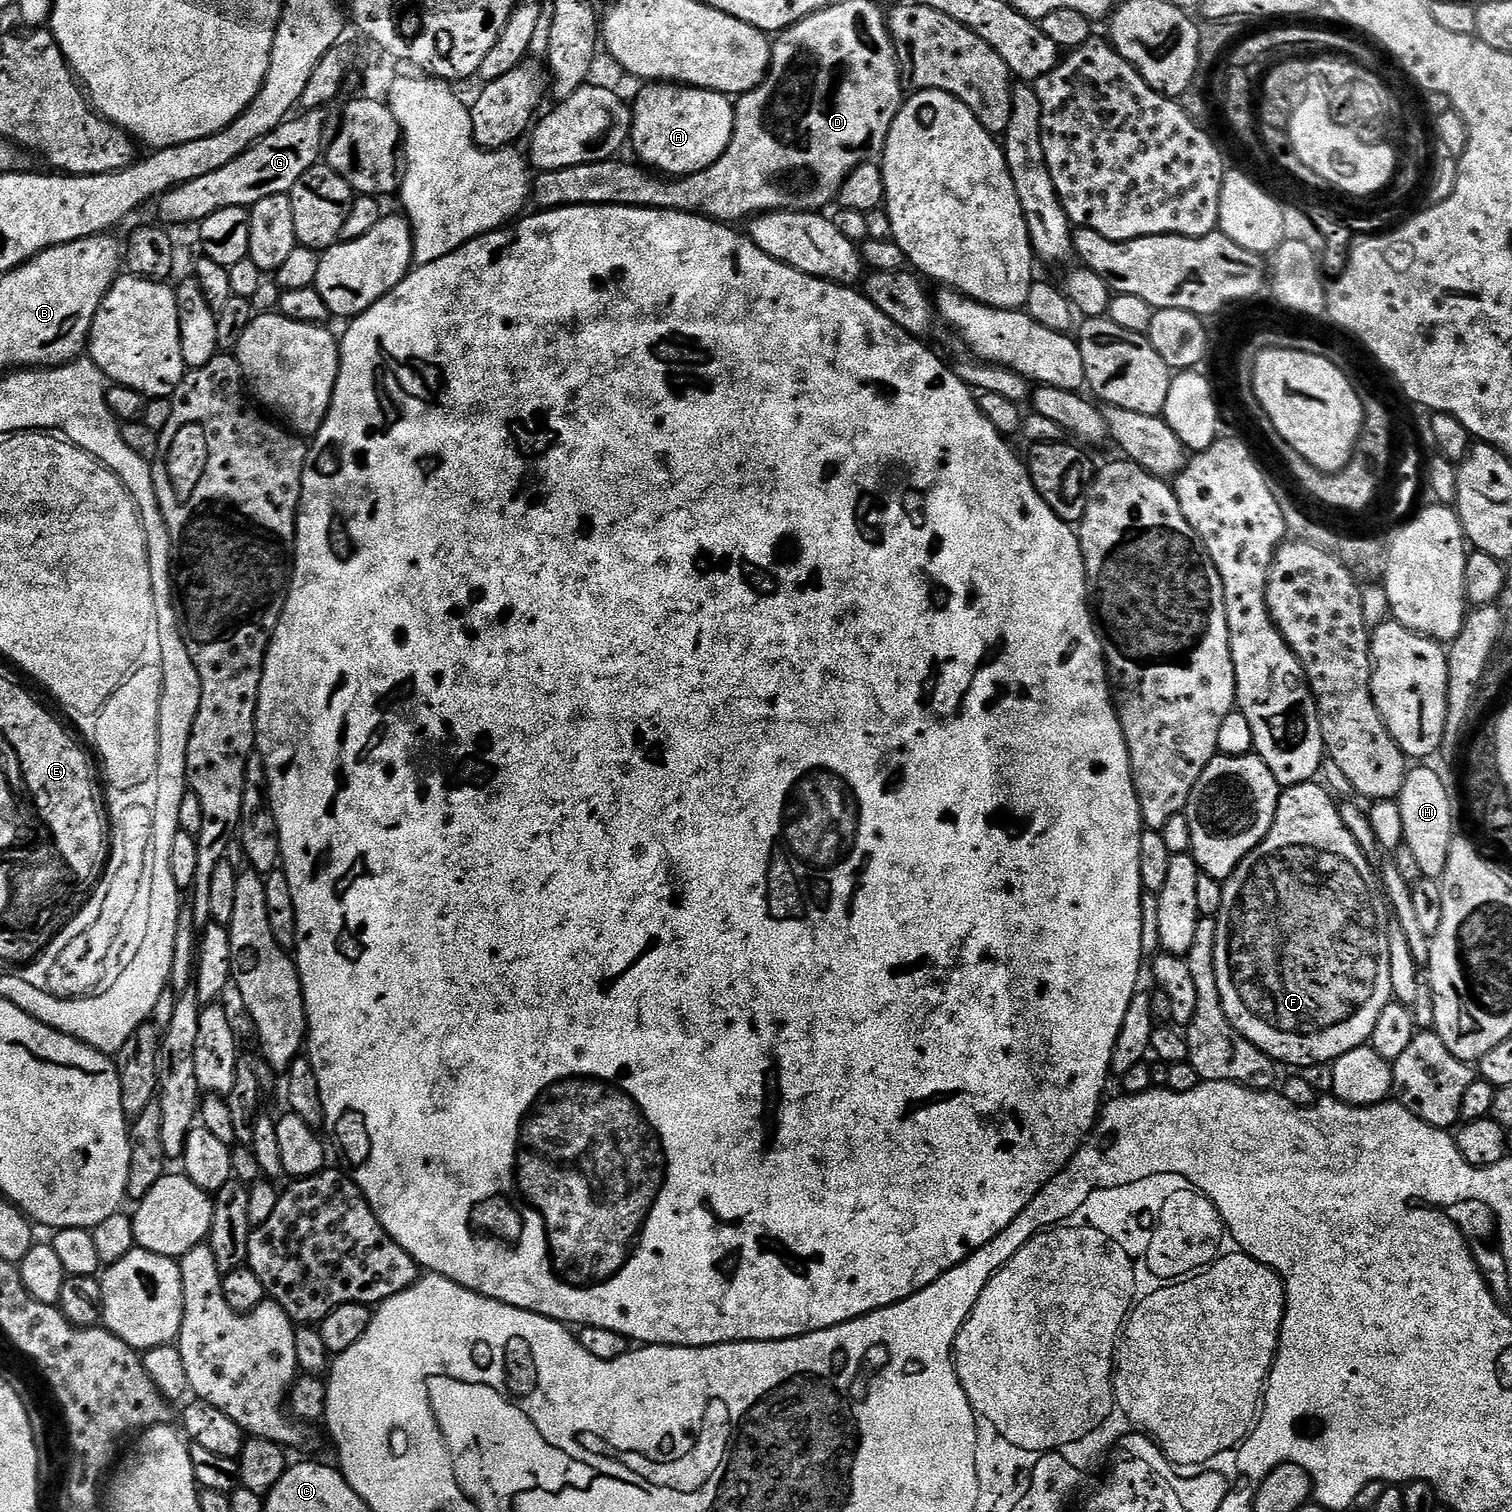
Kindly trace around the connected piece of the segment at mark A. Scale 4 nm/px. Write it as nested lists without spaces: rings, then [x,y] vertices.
[[[649,83],[642,88],[630,107],[632,110],[630,148],[636,151],[635,159],[641,165],[672,178],[689,176],[714,166],[714,162],[722,158],[726,146],[730,146],[730,138],[736,125],[736,110],[733,101],[724,93],[707,92],[704,88],[690,88],[683,84]]]

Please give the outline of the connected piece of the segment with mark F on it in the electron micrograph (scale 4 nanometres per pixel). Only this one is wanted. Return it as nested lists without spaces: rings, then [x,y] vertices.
[[[1309,782],[1306,784],[1296,784],[1292,788],[1284,788],[1280,793],[1280,801],[1276,807],[1274,814],[1274,822],[1270,826],[1270,830],[1266,834],[1266,838],[1262,838],[1262,842],[1254,849],[1250,850],[1250,854],[1246,854],[1246,858],[1242,858],[1240,867],[1235,868],[1229,874],[1227,880],[1223,881],[1224,889],[1222,890],[1222,906],[1220,913],[1216,918],[1216,941],[1214,942],[1214,970],[1218,978],[1218,994],[1222,998],[1222,1006],[1226,1010],[1226,1018],[1230,1018],[1230,1022],[1240,1031],[1248,1041],[1254,1046],[1258,1046],[1258,1050],[1262,1050],[1272,1060],[1284,1064],[1298,1064],[1297,1066],[1305,1066],[1309,1064],[1322,1064],[1336,1060],[1342,1054],[1346,1054],[1355,1048],[1365,1047],[1372,1039],[1372,1031],[1374,1026],[1378,1026],[1378,1014],[1382,1014],[1382,1010],[1386,1010],[1386,1006],[1393,999],[1392,987],[1390,986],[1390,942],[1388,941],[1388,921],[1390,919],[1390,909],[1387,899],[1384,895],[1383,887],[1378,886],[1378,880],[1372,877],[1372,868],[1369,857],[1364,855],[1362,849],[1359,848],[1358,842],[1350,834],[1350,830],[1346,828],[1346,823],[1342,822],[1340,817],[1340,809],[1337,802],[1328,800],[1328,792],[1320,785],[1320,782]]]

